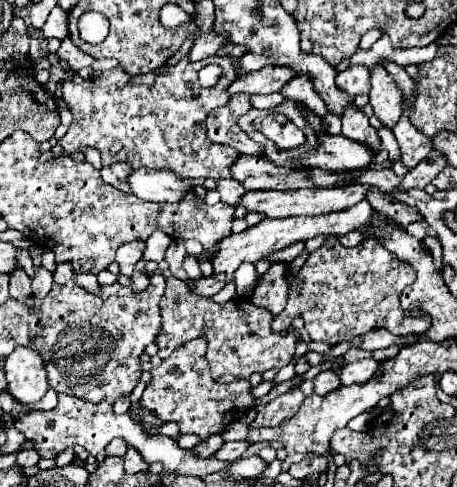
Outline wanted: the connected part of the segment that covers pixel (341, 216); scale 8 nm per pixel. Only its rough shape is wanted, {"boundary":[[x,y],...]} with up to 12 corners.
{"boundary":[[352,209],[312,217],[264,219],[220,241],[214,279],[296,241],[344,235],[372,215]]}

